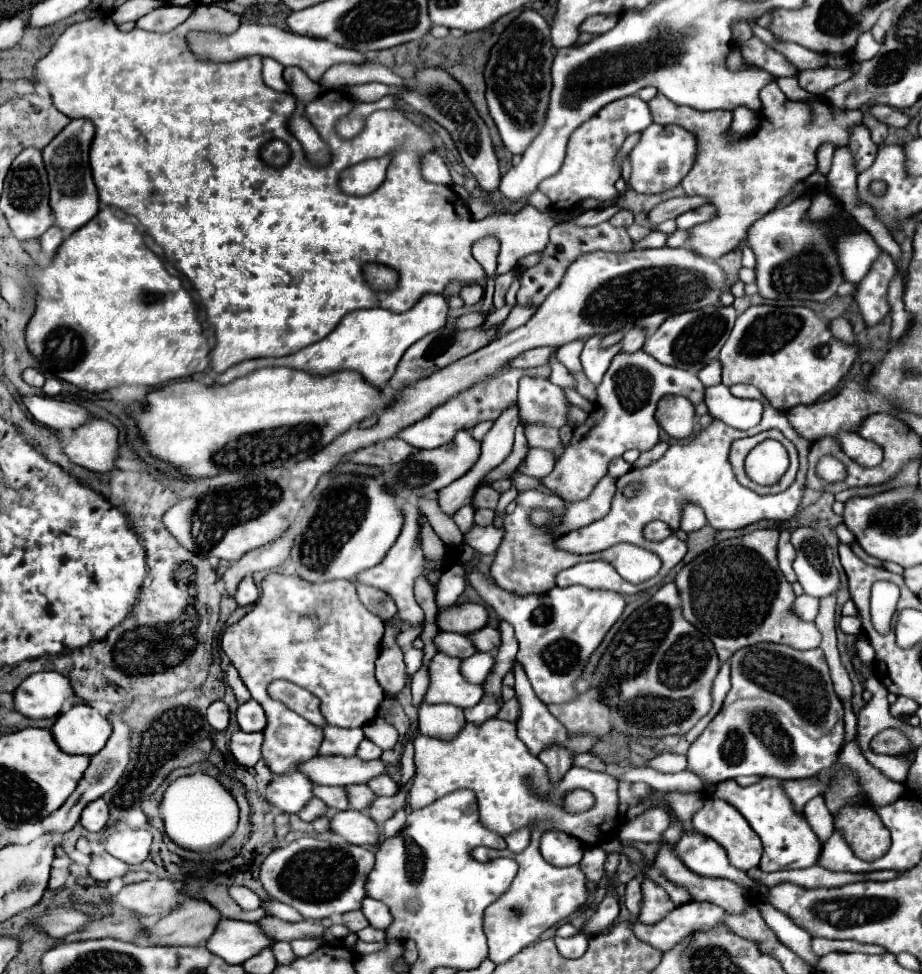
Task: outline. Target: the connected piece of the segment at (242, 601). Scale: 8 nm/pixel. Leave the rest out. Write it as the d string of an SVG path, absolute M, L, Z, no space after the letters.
M246 576L240 586L238 586L238 592L234 594L234 600L238 602L238 606L248 606L248 604L254 604L258 600L260 592L252 580L252 576Z

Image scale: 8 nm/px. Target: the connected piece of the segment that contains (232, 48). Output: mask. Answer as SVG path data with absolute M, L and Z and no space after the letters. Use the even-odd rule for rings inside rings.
M242 22L236 32L226 34L226 36L218 34L218 32L190 32L186 36L186 40L188 40L190 50L196 56L206 58L210 62L224 62L224 60L230 62L230 60L252 56L252 54L272 56L282 66L300 66L314 82L320 82L320 78L324 76L324 72L332 64L340 64L340 62L362 64L362 62L366 62L366 58L360 52L356 52L356 50L348 50L344 46L336 46L336 44L327 40L284 32L284 30L276 28L276 26L260 26L260 24L252 24L252 22ZM312 44L320 44L320 48L312 48Z

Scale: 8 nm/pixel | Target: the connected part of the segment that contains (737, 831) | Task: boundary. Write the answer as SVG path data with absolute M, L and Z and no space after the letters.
M708 798L704 808L700 812L696 812L696 816L694 816L694 828L698 832L702 832L704 836L716 840L726 850L730 864L734 868L740 868L746 872L746 870L758 866L758 862L762 858L762 842L760 842L758 834L750 828L746 818L734 806L728 806L724 800Z

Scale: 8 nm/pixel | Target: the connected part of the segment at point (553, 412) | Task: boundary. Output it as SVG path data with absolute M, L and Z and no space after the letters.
M522 380L518 390L518 410L524 428L530 424L546 424L560 430L568 424L570 406L564 390L550 380Z

